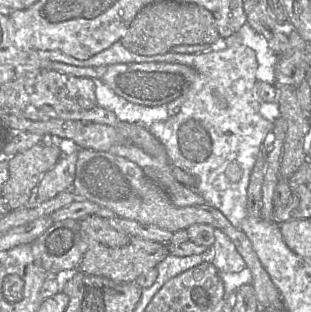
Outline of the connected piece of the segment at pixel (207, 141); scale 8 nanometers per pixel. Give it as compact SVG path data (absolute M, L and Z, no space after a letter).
M120 41L90 57L79 60L59 50L39 50L39 57L79 67L100 67L119 63L161 62L177 63L191 67L195 71L195 80L186 93L166 104L168 118L157 121L148 127L149 131L163 144L171 164L193 175L196 179L195 191L204 198L206 204L220 210L230 223L239 228L247 213L247 188L250 175L265 141L272 135L273 123L259 112L261 102L255 95L256 72L258 63L254 50L243 44L221 51L209 51L195 54L169 52L153 56L136 54L127 49Z

